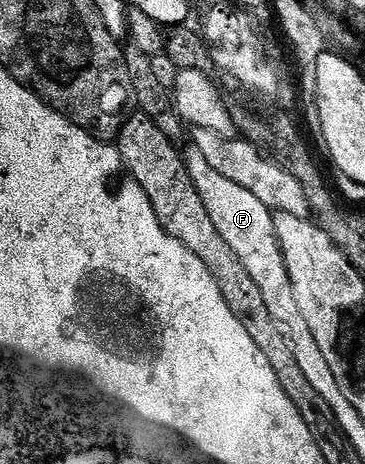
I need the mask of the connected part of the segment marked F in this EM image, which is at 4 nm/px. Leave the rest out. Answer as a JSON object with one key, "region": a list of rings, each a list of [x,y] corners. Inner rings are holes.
{"region":[[[194,144],[188,145],[185,150],[187,171],[205,204],[205,212],[209,212],[209,220],[217,224],[217,232],[225,236],[229,248],[237,252],[241,264],[245,264],[245,270],[249,276],[253,276],[253,282],[257,288],[261,288],[261,296],[265,296],[265,308],[273,312],[280,326],[287,331],[292,346],[295,347],[295,355],[299,362],[317,362],[321,359],[321,348],[317,348],[317,340],[313,340],[313,332],[309,332],[309,324],[305,324],[305,316],[297,304],[297,296],[293,296],[293,284],[289,280],[289,272],[285,268],[283,251],[279,248],[279,241],[275,235],[275,219],[273,211],[261,204],[249,188],[243,188],[241,184],[235,184],[229,180],[229,176],[221,176],[209,160],[201,154],[201,148]]]}

